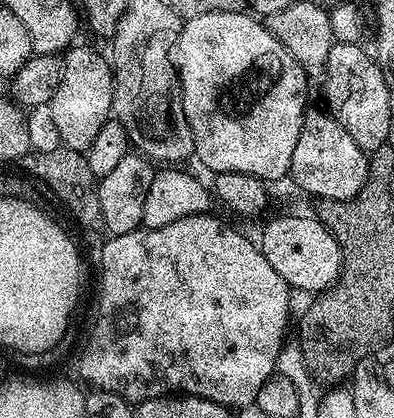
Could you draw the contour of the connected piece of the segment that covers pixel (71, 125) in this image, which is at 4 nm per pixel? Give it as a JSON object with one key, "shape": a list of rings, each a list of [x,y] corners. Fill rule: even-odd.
{"shape":[[[77,43],[64,54],[63,75],[59,79],[59,87],[49,101],[51,119],[55,119],[55,127],[59,131],[62,146],[85,153],[95,140],[103,123],[111,119],[113,112],[113,67],[108,56],[105,57],[97,49],[89,45]]]}

